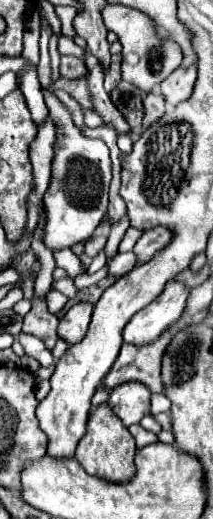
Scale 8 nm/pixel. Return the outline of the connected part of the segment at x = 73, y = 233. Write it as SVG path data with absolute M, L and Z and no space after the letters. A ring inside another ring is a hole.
M48 89L42 91L48 109L52 111L54 121L60 125L60 141L56 149L56 157L52 163L52 179L50 187L44 195L44 211L46 225L42 243L50 247L50 251L70 249L76 243L82 243L92 237L94 229L102 223L108 207L108 187L112 179L112 163L110 149L102 139L84 137L72 123L66 107L56 99Z

